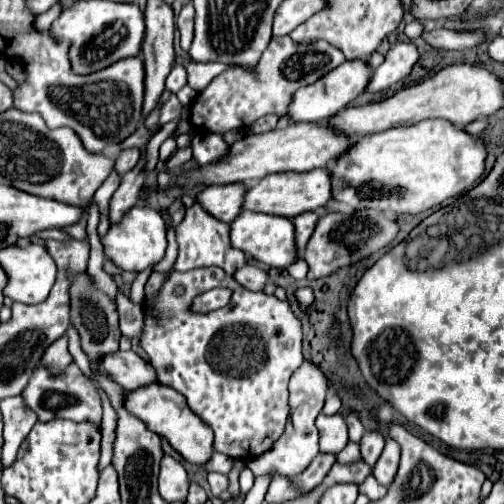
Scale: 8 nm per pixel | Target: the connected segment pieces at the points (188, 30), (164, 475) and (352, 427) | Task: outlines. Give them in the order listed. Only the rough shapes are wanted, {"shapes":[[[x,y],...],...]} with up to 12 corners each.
{"shapes":[[[190,1],[176,19],[180,45],[188,51],[194,37],[194,7]],[[170,455],[160,463],[158,487],[166,503],[186,503],[190,479]],[[356,411],[350,413],[348,421],[350,439],[360,441],[364,427]]]}

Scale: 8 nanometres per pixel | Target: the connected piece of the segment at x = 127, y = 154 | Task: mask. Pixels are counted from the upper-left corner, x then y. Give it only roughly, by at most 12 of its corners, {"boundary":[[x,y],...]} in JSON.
{"boundary":[[122,149],[114,169],[120,175],[138,163],[140,149]]}

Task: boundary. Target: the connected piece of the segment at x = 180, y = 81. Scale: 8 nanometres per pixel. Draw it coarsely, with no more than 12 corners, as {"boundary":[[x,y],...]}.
{"boundary":[[174,65],[166,89],[176,93],[186,85],[184,65]]}

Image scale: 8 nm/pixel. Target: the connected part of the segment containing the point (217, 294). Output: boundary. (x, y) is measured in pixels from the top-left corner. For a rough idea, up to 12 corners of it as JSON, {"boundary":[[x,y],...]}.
{"boundary":[[212,289],[198,295],[192,311],[208,313],[228,305],[228,289]]}

